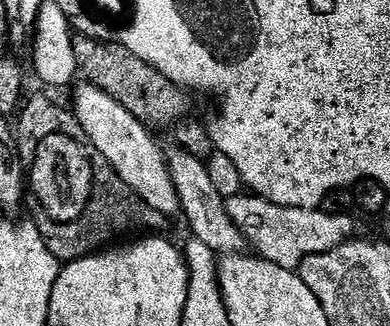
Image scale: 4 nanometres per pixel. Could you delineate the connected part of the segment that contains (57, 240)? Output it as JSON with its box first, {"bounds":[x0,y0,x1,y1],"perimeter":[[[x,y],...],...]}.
{"bounds":[31,156,167,262],"perimeter":[[[97,156],[96,167],[96,187],[92,200],[85,208],[85,213],[77,221],[70,224],[57,224],[49,220],[47,214],[42,210],[37,210],[31,216],[32,223],[37,225],[41,232],[41,237],[45,239],[47,250],[55,254],[59,262],[70,260],[82,260],[84,256],[92,256],[112,245],[120,236],[125,236],[128,232],[133,234],[157,234],[162,230],[161,227],[167,224],[167,217],[159,214],[159,210],[151,210],[127,182],[117,179],[115,170],[107,162],[107,158]]]}

